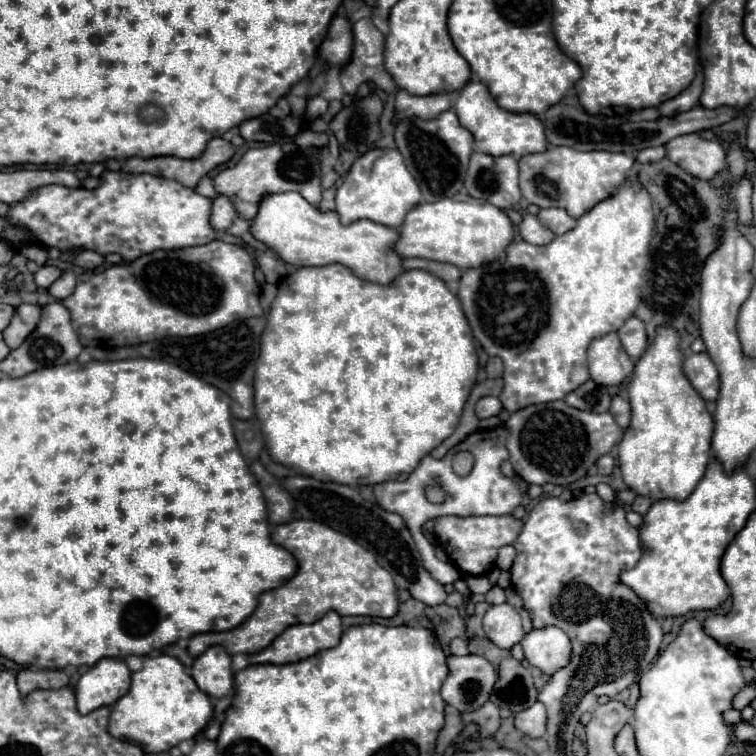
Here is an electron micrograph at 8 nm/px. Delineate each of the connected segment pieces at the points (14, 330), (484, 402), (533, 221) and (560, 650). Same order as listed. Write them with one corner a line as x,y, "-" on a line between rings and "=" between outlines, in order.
19,305
17,307
13,321
3,331
3,337
9,349
17,349
33,333
33,329
37,327
41,319
41,313
43,313
43,305
=
481,397
475,405
475,415
479,419
487,419
493,415
499,415
501,411
501,401
497,397
=
523,215
523,221
519,225
519,233
527,243
533,245
547,245
555,239
555,233
551,233
549,229
545,229
535,215
=
559,627
533,629
521,641
529,665
541,669
547,677
571,663
573,651
569,637

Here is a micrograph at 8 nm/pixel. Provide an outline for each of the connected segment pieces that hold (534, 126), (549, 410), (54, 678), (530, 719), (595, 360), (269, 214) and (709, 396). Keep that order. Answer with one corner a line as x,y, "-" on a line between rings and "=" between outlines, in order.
473,79
469,81
455,97
455,111
461,123
473,131
475,137
475,151
501,157
501,155
515,155
523,157
529,153
543,153
549,149
549,141
545,139
545,125
533,113
511,113
501,109
495,99
491,97
489,89
=
553,401
553,403
541,403
541,405
529,405
517,413
511,413
509,423
505,423
509,429
507,449
509,449
509,461
517,475
521,475
529,485
571,485
579,481
593,463
611,451
611,447
623,437
623,431
619,431
615,419
611,413
587,413
579,411
575,407
569,407
565,401
=
23,669
17,675
17,685
23,695
35,689
61,689
69,683
69,677
65,671
53,671
53,669
=
539,701
533,707
515,715
517,731
521,731
521,735
531,737
531,739
541,739
545,735
545,723
547,723
545,707
=
609,333
595,339
589,345
589,371
595,383
605,383
605,387
623,383
633,373
635,363
625,353
617,333
=
295,191
265,195
265,199
261,199
259,213
253,219
251,233
255,239
275,249
283,261
295,267
323,267
341,263
357,277
379,285
389,285
403,273
403,257
395,251
395,243
401,237
397,229
373,221
341,225
335,211
323,213
=
691,353
683,359
683,373
693,389
705,399
715,401
719,395
719,375
707,353

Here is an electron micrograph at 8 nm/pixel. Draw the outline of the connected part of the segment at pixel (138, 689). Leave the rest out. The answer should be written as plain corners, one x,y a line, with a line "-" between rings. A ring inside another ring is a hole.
145,657
141,671
131,675
129,693
111,707
109,733
115,739
125,739
145,747
147,753
161,753
169,751
181,741
193,739
205,729
211,717
211,699
197,687
197,683
193,683
193,677
175,657

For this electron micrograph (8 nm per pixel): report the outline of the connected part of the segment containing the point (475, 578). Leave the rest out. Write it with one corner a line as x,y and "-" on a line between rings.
469,575
469,577
465,577
465,583
467,583
467,587
469,587
471,593
481,593
481,595
485,595
485,593
491,589
489,579
483,577
483,575

